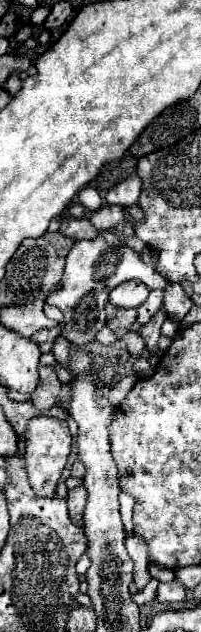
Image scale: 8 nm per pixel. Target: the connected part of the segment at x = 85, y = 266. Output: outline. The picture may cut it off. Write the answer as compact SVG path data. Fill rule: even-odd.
M112 230L102 232L96 240L78 240L66 256L66 268L62 276L62 284L54 296L50 296L48 304L56 306L64 314L62 334L76 346L86 346L94 340L96 332L106 324L106 300L112 288L122 284L124 280L138 278L150 290L164 290L166 280L158 276L154 268L144 264L136 252L126 248Z

